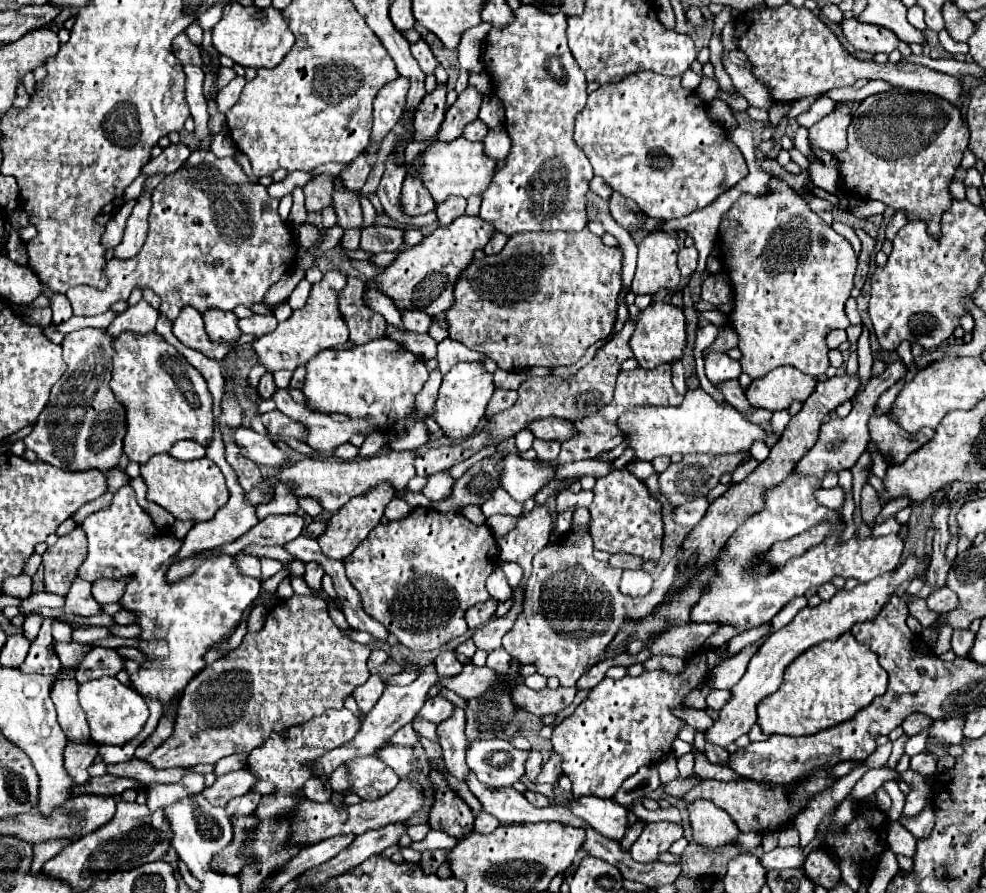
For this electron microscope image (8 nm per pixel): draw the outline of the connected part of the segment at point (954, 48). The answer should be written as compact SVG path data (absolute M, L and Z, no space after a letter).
M945 29L939 33L939 41L943 45L943 49L949 53L949 55L967 54L969 53L969 46L967 43L961 43L961 41L955 41Z

